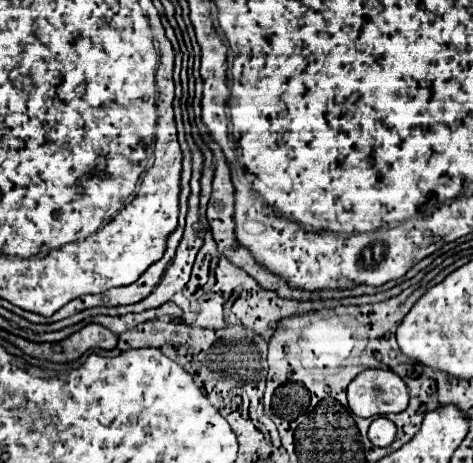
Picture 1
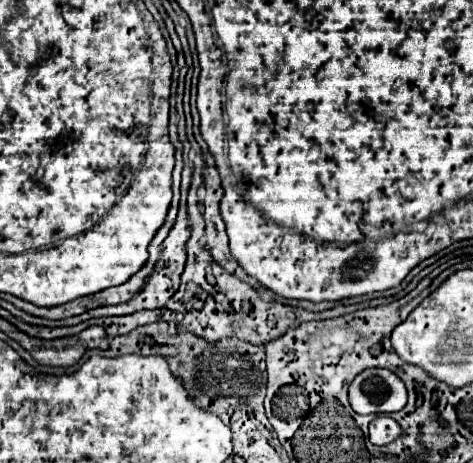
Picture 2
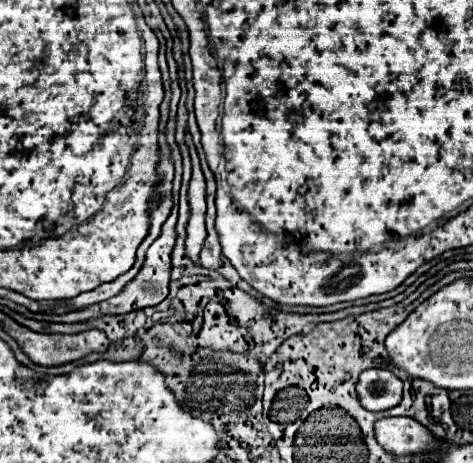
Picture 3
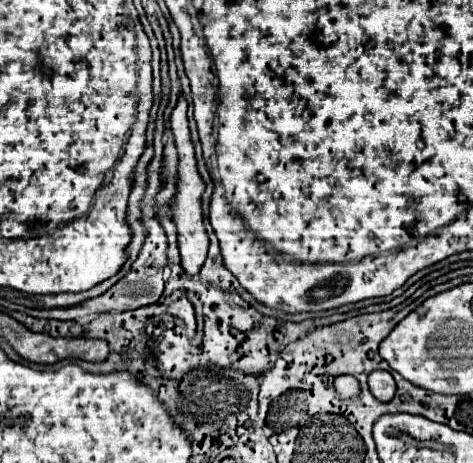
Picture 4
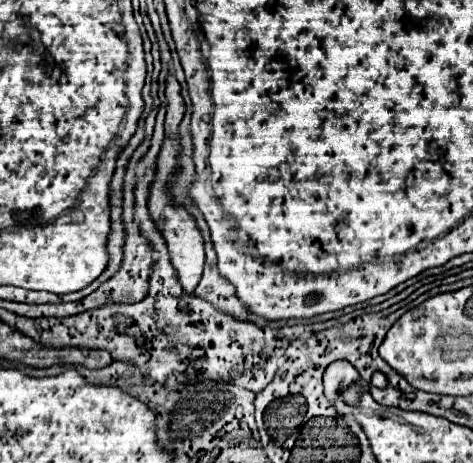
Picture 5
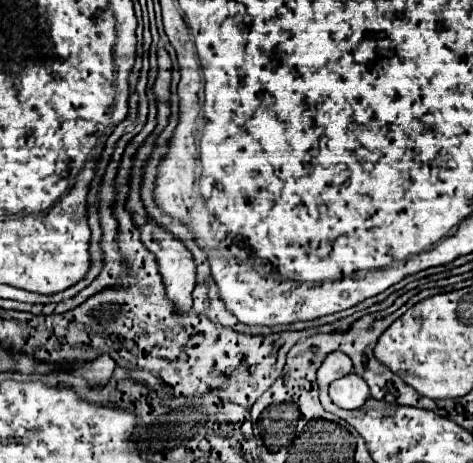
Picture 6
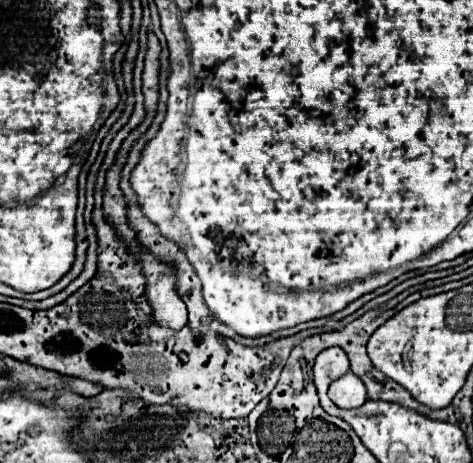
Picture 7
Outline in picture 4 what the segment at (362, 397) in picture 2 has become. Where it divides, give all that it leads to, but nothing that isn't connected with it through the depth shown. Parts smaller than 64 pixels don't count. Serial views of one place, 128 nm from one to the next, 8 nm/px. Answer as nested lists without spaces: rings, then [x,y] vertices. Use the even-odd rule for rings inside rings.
[[[374,370],[370,372],[368,376],[368,386],[372,390],[372,394],[382,400],[382,402],[388,402],[392,400],[394,392],[396,392],[396,384],[394,384],[394,378],[390,372],[386,370]]]

